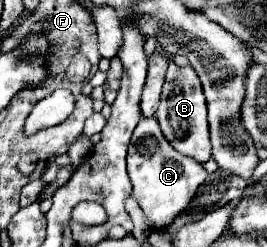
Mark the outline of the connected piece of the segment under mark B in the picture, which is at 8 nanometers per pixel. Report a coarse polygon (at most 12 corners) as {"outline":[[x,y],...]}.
{"outline":[[168,64],[156,118],[166,140],[210,158],[206,98],[196,70]]}

